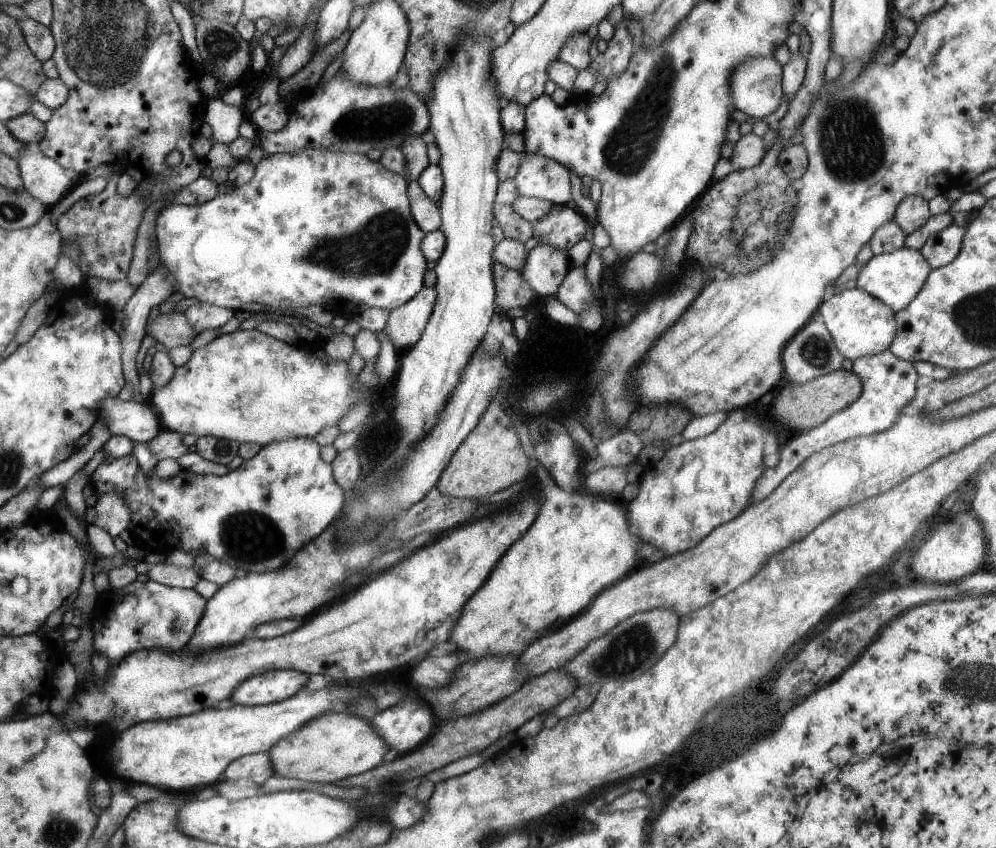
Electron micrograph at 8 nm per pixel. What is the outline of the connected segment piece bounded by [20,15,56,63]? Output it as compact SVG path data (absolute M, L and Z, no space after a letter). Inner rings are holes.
M27 15L22 19L20 25L31 50L34 50L34 53L44 63L53 60L56 51L56 38L50 27Z

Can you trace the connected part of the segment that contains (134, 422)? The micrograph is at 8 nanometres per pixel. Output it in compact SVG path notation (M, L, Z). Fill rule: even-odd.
M118 396L106 399L100 405L100 417L106 418L113 435L128 436L135 443L150 442L163 430L161 419L147 402L123 401Z

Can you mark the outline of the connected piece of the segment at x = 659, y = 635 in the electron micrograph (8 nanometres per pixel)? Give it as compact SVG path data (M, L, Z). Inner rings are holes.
M671 607L652 608L643 612L638 612L618 622L609 632L591 641L581 653L577 654L571 661L559 669L565 669L575 680L576 686L583 684L599 684L618 680L628 681L642 675L646 670L651 669L666 654L666 650L677 640L679 630L679 614Z

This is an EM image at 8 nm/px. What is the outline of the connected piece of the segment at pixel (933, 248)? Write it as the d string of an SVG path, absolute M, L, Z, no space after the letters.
M951 223L927 238L919 252L923 254L932 269L946 265L957 256L962 246L966 226L967 224L957 226Z

